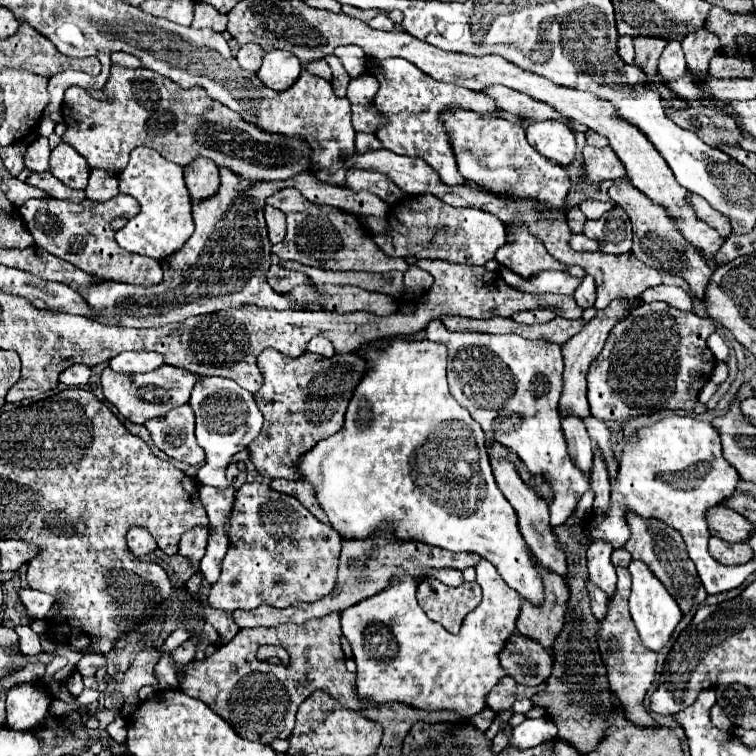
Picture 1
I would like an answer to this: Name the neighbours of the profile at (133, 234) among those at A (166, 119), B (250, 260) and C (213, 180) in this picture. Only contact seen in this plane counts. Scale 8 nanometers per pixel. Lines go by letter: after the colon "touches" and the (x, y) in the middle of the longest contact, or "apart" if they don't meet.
A: touches (153, 149)
B: touches (188, 237)
C: touches (185, 186)

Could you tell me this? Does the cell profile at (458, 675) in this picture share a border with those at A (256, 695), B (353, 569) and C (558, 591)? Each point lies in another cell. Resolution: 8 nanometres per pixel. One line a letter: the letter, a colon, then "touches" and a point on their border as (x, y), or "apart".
A: touches (357, 692)
B: touches (382, 589)
C: touches (518, 614)

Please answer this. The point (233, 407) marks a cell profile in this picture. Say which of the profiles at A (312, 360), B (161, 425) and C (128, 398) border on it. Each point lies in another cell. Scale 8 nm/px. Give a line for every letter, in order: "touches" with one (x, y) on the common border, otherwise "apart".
A: touches (262, 420)
B: touches (194, 434)
C: touches (191, 389)

